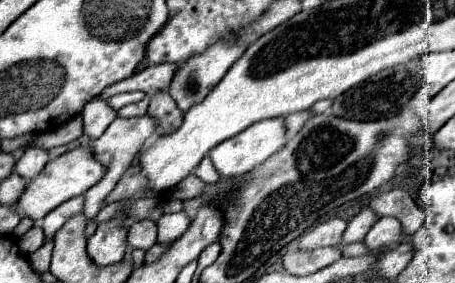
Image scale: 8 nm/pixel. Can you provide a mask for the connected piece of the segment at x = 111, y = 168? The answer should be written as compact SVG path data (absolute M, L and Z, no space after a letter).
M149 115L131 117L131 119L121 119L121 117L117 117L117 119L107 127L107 131L105 131L99 139L91 141L91 139L87 139L87 137L81 137L81 143L83 143L83 145L91 145L93 151L95 151L95 157L107 167L105 177L103 177L95 187L91 187L91 189L85 193L85 217L87 217L87 221L89 221L89 225L87 225L87 237L91 237L91 235L95 233L95 229L97 229L95 217L97 217L97 213L103 209L107 195L113 191L113 187L117 185L117 181L121 179L121 175L129 169L129 165L133 163L135 155L143 149L145 141L151 139L151 135L155 133L155 129L157 129L157 119L153 119L153 117L149 117Z

